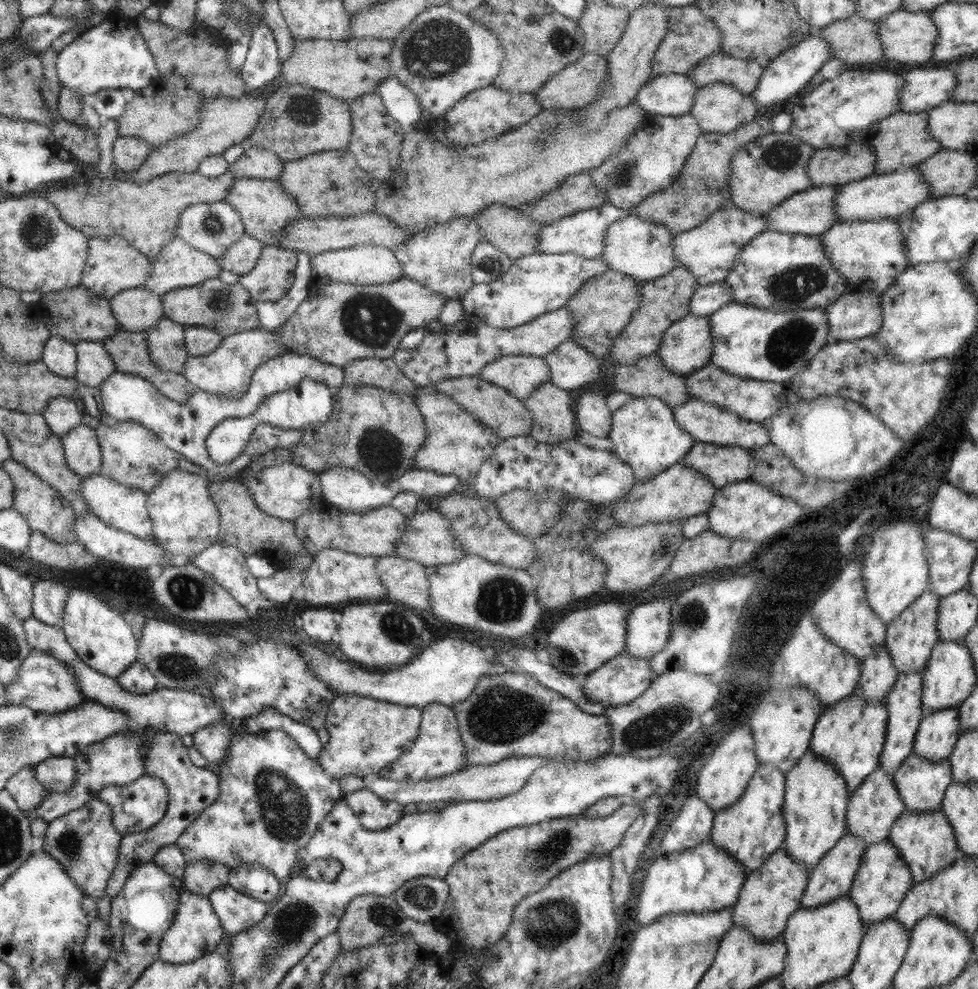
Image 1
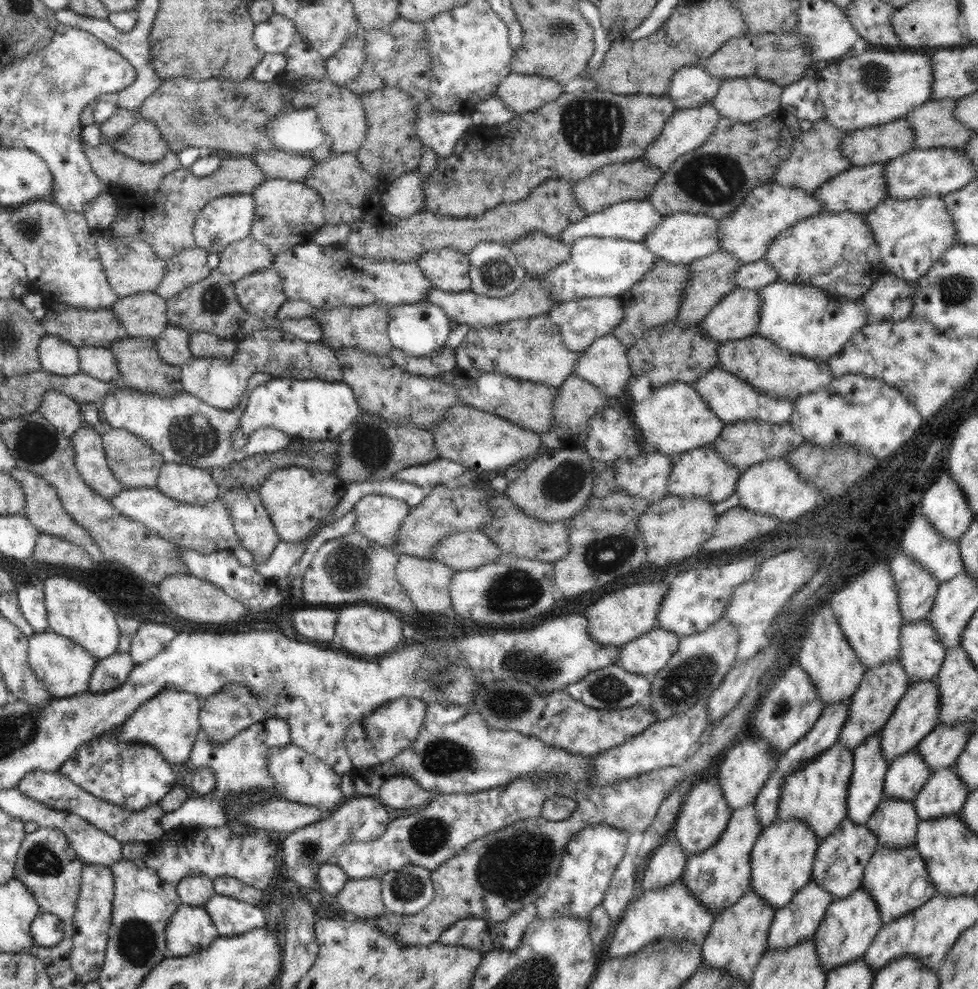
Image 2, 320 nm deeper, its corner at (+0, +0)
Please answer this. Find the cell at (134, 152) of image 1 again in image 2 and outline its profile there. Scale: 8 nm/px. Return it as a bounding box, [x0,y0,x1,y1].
[101,119,169,162]

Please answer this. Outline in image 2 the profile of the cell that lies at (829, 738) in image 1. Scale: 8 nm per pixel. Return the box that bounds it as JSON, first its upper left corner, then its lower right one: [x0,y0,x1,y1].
[777,742,853,840]

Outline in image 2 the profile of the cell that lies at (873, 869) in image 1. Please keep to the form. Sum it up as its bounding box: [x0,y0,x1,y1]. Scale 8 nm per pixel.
[813,886,882,970]

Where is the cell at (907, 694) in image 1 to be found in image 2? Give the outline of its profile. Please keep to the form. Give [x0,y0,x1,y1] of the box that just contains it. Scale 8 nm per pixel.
[846,731,888,824]

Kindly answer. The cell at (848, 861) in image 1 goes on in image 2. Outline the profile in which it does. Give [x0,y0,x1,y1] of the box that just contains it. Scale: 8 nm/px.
[767,880,834,950]

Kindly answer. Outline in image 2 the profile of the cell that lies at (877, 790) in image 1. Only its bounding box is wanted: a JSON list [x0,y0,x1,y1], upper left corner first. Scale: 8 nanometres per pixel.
[811,817,877,899]

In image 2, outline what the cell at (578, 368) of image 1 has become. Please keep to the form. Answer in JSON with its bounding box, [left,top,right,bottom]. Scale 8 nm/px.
[576,334,634,397]

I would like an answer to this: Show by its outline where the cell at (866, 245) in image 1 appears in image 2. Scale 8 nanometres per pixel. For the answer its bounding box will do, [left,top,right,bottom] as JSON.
[866,197,956,283]

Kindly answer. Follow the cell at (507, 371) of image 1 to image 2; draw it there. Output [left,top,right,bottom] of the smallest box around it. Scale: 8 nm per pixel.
[454,315,577,388]

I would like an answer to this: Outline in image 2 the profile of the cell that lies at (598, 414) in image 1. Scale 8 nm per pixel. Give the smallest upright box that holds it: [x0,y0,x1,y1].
[583,406,640,463]

